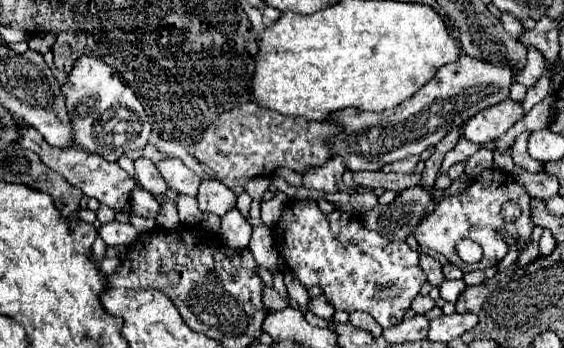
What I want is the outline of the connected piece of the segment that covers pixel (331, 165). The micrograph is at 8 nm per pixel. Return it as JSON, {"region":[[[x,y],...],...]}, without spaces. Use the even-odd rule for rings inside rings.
{"region":[[[329,157],[323,165],[305,169],[305,173],[303,173],[303,187],[325,191],[325,193],[337,193],[337,191],[355,193],[353,187],[347,187],[343,183],[343,179],[341,179],[343,173],[345,173],[343,159]]]}

